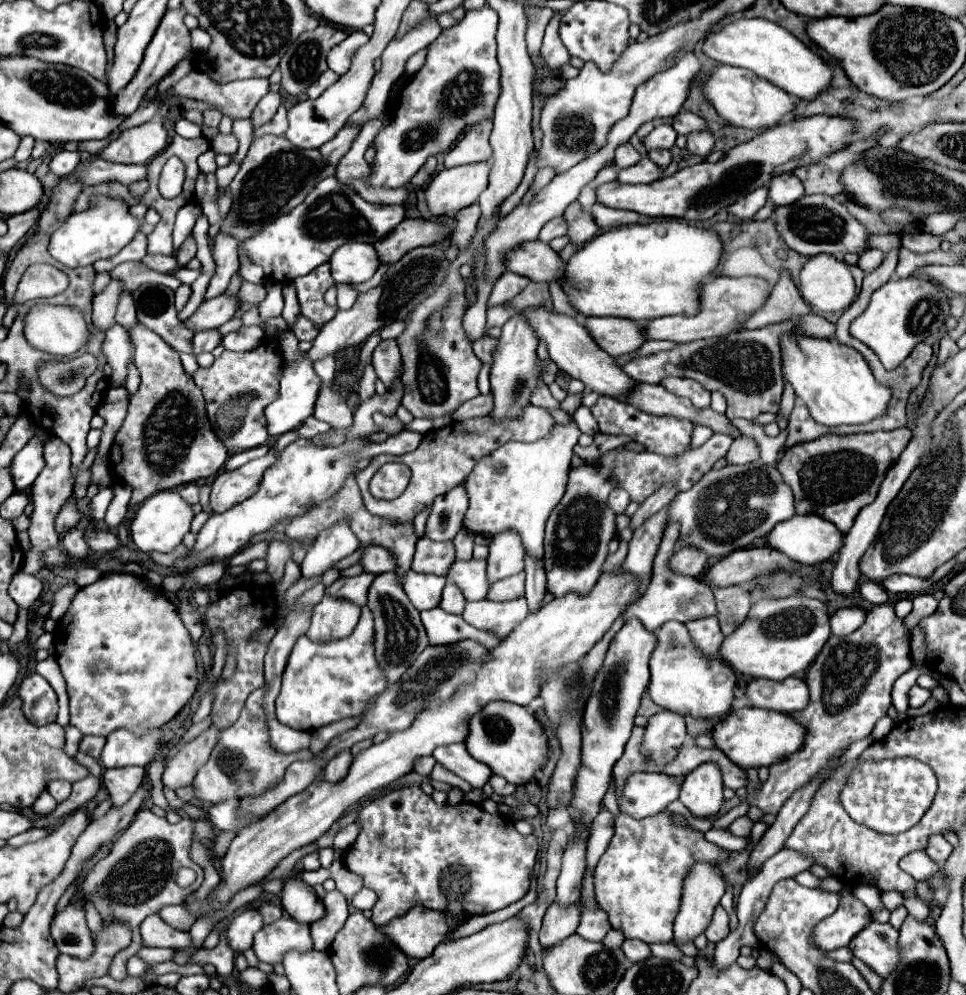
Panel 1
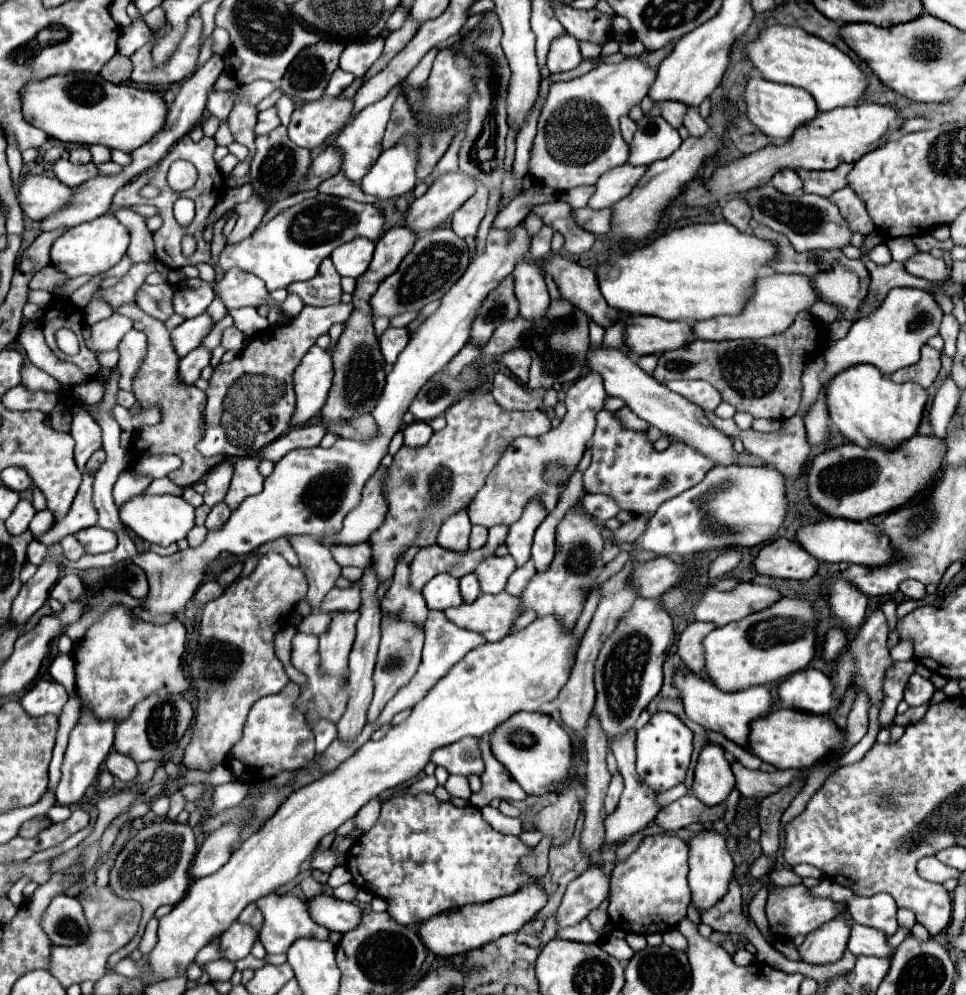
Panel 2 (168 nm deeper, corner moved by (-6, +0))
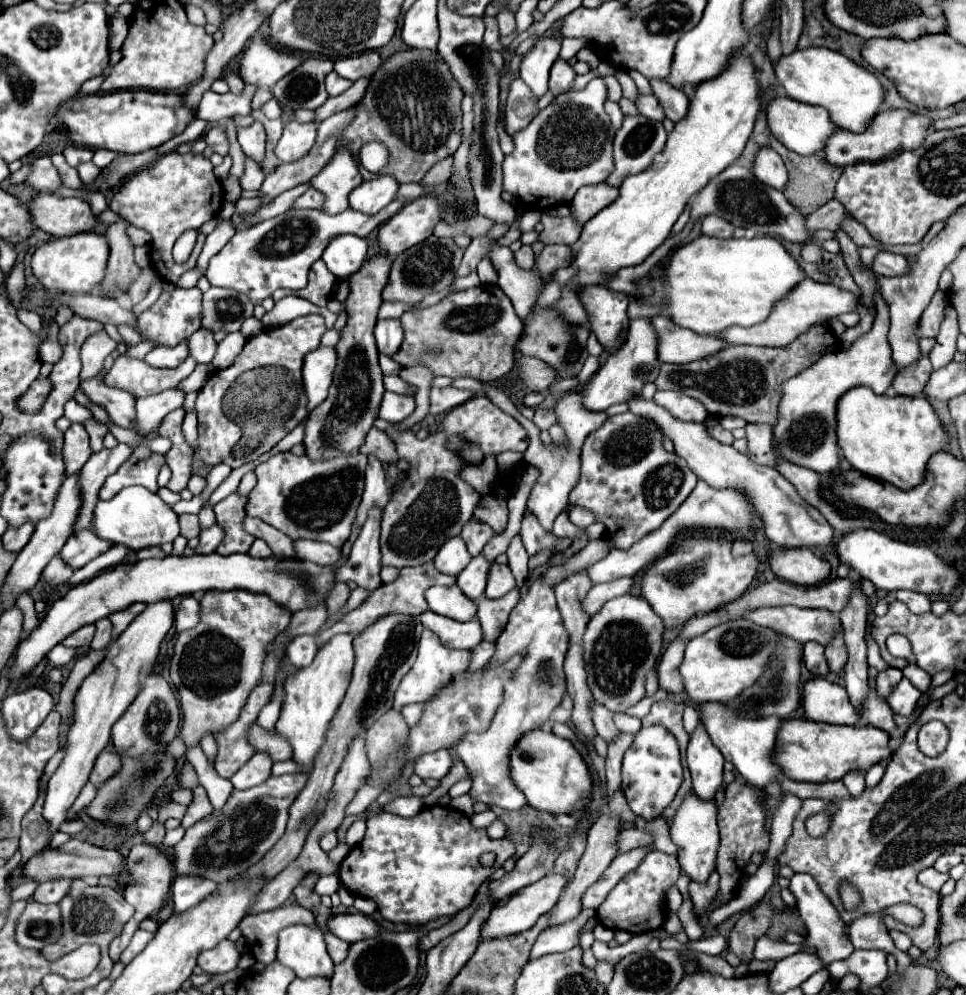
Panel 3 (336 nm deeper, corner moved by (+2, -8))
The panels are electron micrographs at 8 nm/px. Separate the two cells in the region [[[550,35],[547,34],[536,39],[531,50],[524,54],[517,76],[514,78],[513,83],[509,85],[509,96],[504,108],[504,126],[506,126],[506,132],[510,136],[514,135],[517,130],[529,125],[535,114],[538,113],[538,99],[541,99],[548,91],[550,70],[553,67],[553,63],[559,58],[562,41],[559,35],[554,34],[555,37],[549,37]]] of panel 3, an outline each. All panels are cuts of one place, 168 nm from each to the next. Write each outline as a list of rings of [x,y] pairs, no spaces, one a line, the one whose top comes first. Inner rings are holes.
[[[554,34],[555,37],[549,37],[550,35],[536,39],[531,50],[524,54],[517,73],[517,77],[524,81],[537,99],[547,93],[550,70],[559,58],[562,38],[557,34]]]
[[[517,76],[509,85],[508,95],[504,108],[504,126],[506,126],[506,132],[512,136],[517,130],[529,125],[535,114],[538,113],[538,99],[530,92],[529,87],[525,86],[524,81]]]

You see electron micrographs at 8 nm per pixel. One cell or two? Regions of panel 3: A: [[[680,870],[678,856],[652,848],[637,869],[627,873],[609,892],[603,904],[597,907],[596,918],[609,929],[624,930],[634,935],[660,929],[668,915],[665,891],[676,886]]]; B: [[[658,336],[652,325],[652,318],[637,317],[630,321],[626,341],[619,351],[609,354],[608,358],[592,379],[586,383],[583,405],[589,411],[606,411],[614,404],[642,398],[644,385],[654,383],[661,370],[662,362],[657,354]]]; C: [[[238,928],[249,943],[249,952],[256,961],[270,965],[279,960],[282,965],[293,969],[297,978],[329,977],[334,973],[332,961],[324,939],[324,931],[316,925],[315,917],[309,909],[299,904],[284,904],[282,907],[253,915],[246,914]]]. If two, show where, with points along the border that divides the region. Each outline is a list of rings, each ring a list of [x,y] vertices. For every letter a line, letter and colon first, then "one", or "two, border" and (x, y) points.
A: one
B: one
C: two, border (315, 924), (296, 923), (285, 926), (277, 936), (276, 959)

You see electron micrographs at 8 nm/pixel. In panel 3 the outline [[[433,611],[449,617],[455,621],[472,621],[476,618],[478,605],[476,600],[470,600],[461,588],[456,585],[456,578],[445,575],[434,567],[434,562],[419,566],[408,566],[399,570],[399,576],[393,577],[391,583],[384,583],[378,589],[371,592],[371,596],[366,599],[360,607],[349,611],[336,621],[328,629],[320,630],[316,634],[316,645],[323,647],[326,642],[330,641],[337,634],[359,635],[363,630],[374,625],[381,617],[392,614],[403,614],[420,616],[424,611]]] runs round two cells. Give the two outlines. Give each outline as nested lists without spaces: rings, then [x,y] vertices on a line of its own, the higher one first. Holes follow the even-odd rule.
[[[434,562],[419,566],[408,566],[399,570],[399,576],[393,577],[391,583],[384,583],[378,589],[371,592],[371,596],[366,599],[360,607],[349,611],[336,621],[333,626],[328,629],[320,630],[316,634],[316,645],[323,647],[326,642],[330,641],[337,634],[359,635],[363,630],[374,625],[381,617],[386,617],[392,614],[403,614],[420,616],[424,611],[428,610],[428,604],[424,596],[425,591],[429,587],[434,586],[451,586],[456,584],[456,578],[450,575],[445,575],[434,567]]]
[[[456,584],[429,587],[424,593],[428,609],[455,621],[472,621],[476,618],[478,605],[461,592]]]

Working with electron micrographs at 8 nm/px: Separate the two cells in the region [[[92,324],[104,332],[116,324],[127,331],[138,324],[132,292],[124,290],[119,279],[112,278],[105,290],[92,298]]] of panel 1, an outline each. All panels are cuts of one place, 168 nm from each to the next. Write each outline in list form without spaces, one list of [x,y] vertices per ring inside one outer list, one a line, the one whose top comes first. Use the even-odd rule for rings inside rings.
[[[112,278],[105,290],[92,298],[92,324],[95,328],[107,332],[117,324],[116,309],[123,291],[122,281]]]
[[[124,290],[121,296],[119,296],[116,309],[116,320],[117,324],[122,325],[127,331],[138,324],[136,305],[134,305],[132,292]]]

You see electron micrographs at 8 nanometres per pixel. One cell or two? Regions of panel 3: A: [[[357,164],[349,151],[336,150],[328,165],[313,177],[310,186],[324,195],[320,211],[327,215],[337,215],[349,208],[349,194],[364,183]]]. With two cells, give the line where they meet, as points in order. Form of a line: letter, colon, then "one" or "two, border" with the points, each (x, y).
A: one

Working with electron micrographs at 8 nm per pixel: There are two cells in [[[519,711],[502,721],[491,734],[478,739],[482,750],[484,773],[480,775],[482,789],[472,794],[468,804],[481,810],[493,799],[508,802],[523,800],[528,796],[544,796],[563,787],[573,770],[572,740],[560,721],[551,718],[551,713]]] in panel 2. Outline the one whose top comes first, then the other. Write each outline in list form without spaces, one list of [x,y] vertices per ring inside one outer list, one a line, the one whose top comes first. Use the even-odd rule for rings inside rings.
[[[519,711],[502,721],[489,734],[488,740],[495,759],[507,769],[513,779],[528,796],[544,796],[563,787],[573,770],[572,740],[560,721],[551,718],[551,713]]]
[[[486,734],[483,738],[478,739],[482,750],[482,762],[484,762],[485,767],[484,773],[480,775],[482,789],[472,794],[468,800],[468,804],[480,810],[496,798],[513,802],[528,797],[519,783],[507,772],[507,769],[495,759],[490,749],[488,737],[489,734]]]

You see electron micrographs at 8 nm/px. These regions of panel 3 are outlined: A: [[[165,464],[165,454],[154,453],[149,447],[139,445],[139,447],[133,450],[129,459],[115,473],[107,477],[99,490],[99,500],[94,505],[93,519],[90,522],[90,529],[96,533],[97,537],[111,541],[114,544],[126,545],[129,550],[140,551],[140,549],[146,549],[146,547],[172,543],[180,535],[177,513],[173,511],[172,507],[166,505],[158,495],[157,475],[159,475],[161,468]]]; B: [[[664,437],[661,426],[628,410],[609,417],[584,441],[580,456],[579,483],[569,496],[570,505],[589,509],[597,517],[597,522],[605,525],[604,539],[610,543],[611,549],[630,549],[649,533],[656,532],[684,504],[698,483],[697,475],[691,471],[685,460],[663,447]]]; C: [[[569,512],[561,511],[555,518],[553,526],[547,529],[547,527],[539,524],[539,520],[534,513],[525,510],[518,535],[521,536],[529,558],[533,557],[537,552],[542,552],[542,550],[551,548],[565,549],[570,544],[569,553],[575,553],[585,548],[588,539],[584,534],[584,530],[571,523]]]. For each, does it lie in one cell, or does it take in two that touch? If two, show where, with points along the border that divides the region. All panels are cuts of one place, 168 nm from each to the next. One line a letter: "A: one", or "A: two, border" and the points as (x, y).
A: two, border (157, 493), (151, 492), (140, 484), (133, 484), (125, 486), (111, 498), (99, 500)
B: one
C: two, border (549, 529), (555, 536), (566, 537), (571, 543)

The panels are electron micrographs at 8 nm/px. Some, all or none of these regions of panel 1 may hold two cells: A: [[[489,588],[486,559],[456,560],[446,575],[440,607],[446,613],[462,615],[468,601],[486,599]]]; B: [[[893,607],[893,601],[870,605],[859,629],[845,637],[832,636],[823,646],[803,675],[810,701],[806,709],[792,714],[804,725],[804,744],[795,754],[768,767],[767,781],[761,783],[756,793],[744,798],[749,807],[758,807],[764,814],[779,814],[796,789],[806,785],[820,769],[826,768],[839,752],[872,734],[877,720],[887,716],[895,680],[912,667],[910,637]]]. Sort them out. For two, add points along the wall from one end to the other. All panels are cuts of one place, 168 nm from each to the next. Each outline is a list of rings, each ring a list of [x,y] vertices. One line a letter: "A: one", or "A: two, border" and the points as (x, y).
A: two, border (446, 580), (452, 580), (467, 601)
B: one

